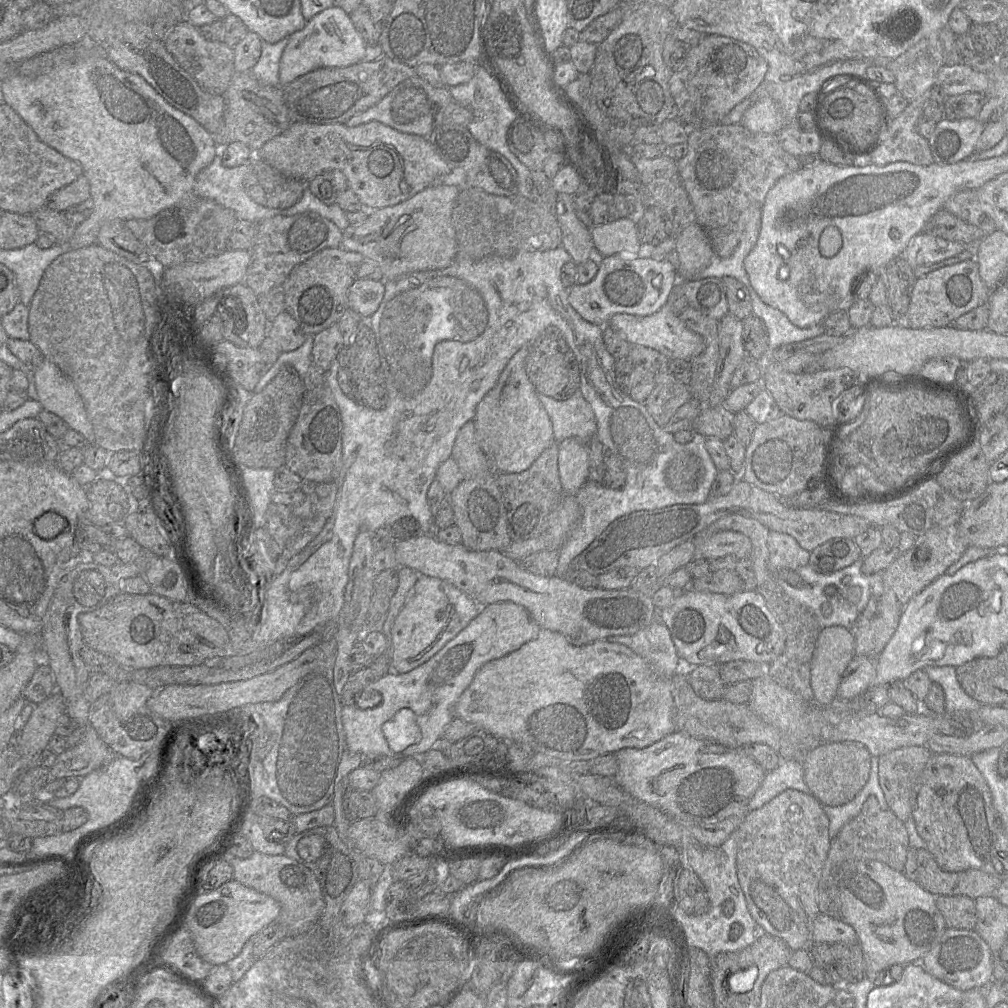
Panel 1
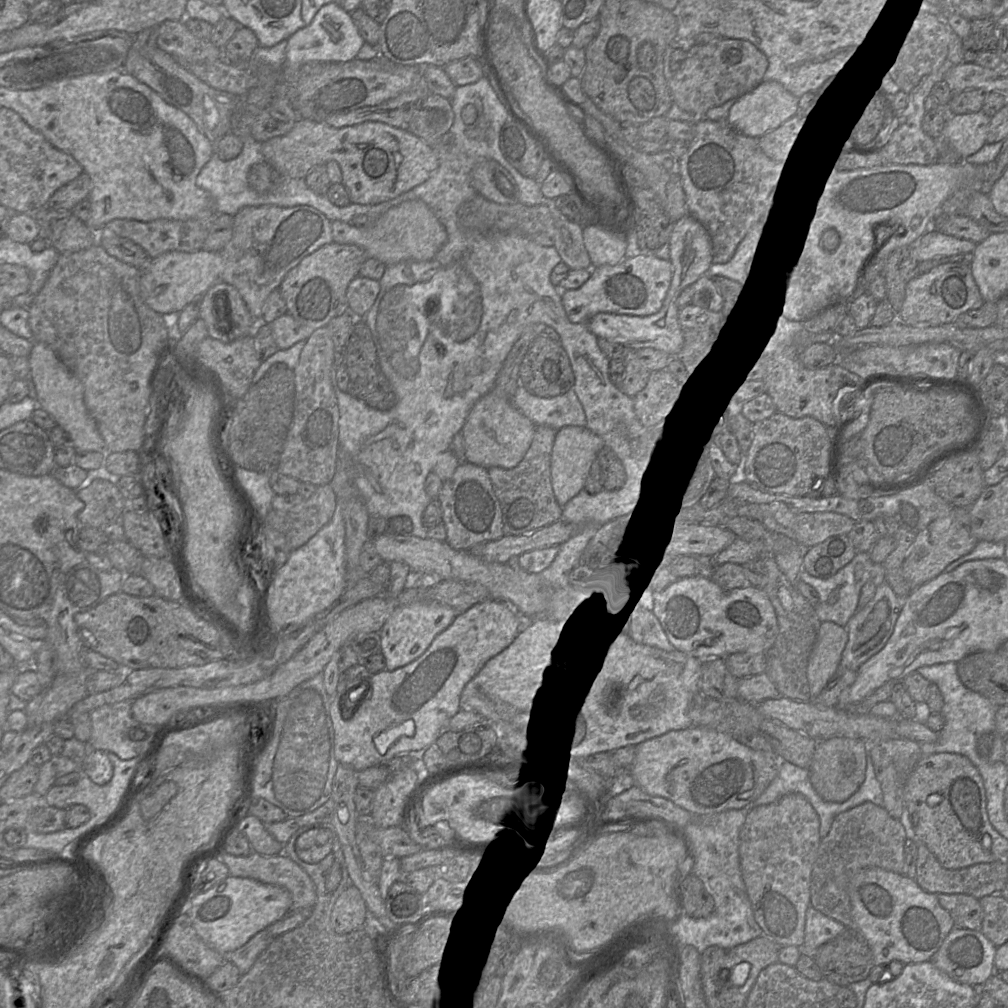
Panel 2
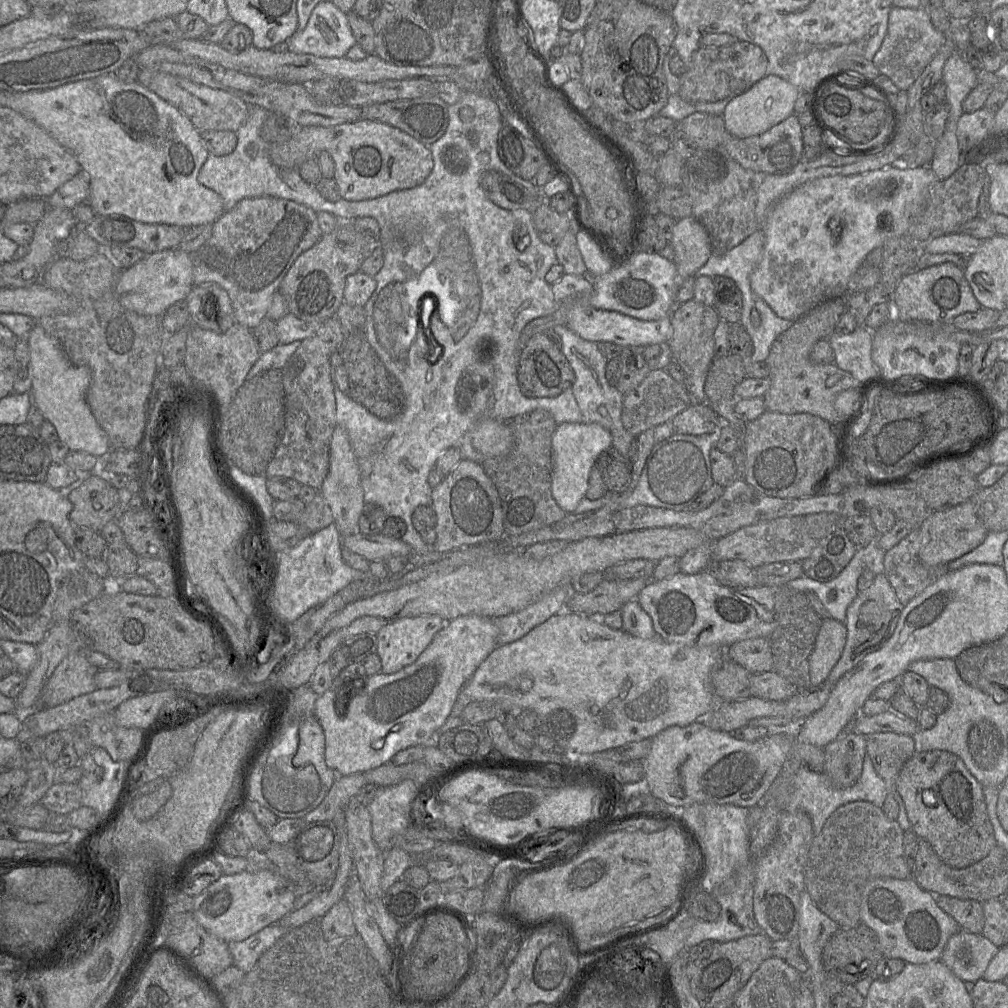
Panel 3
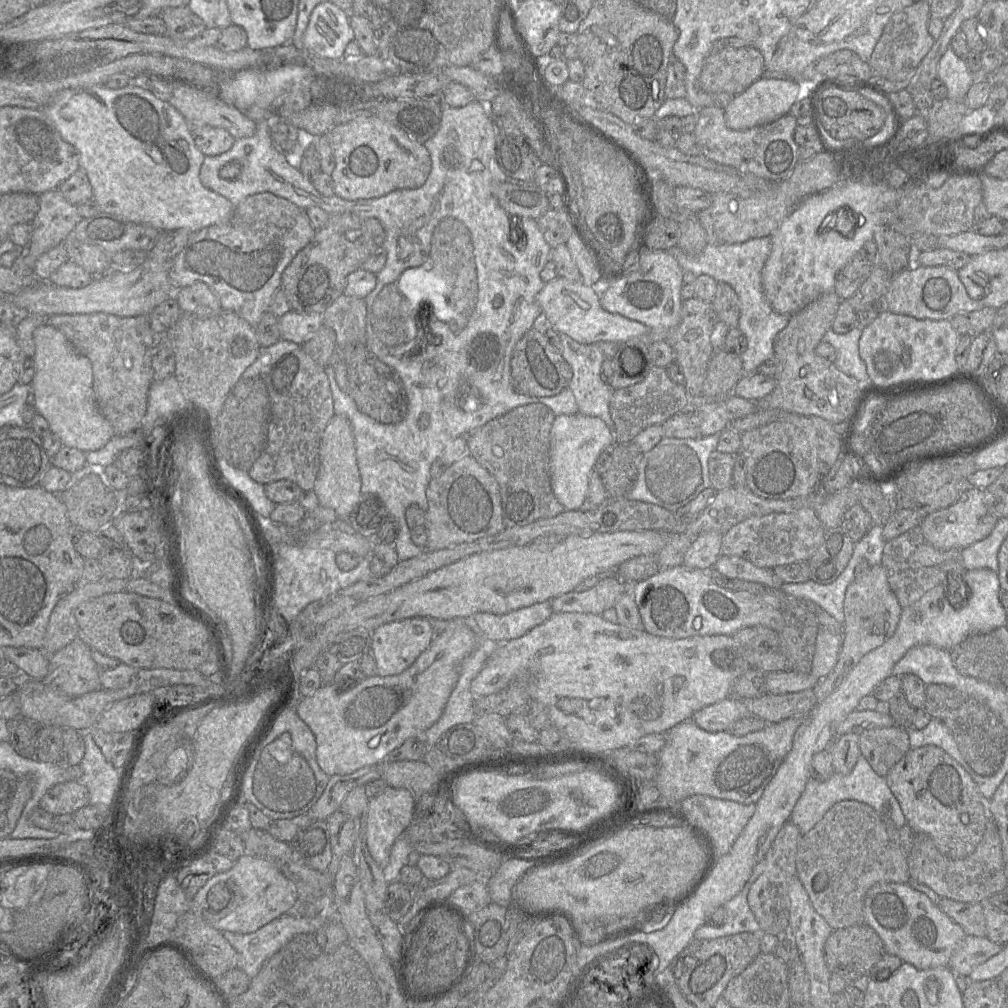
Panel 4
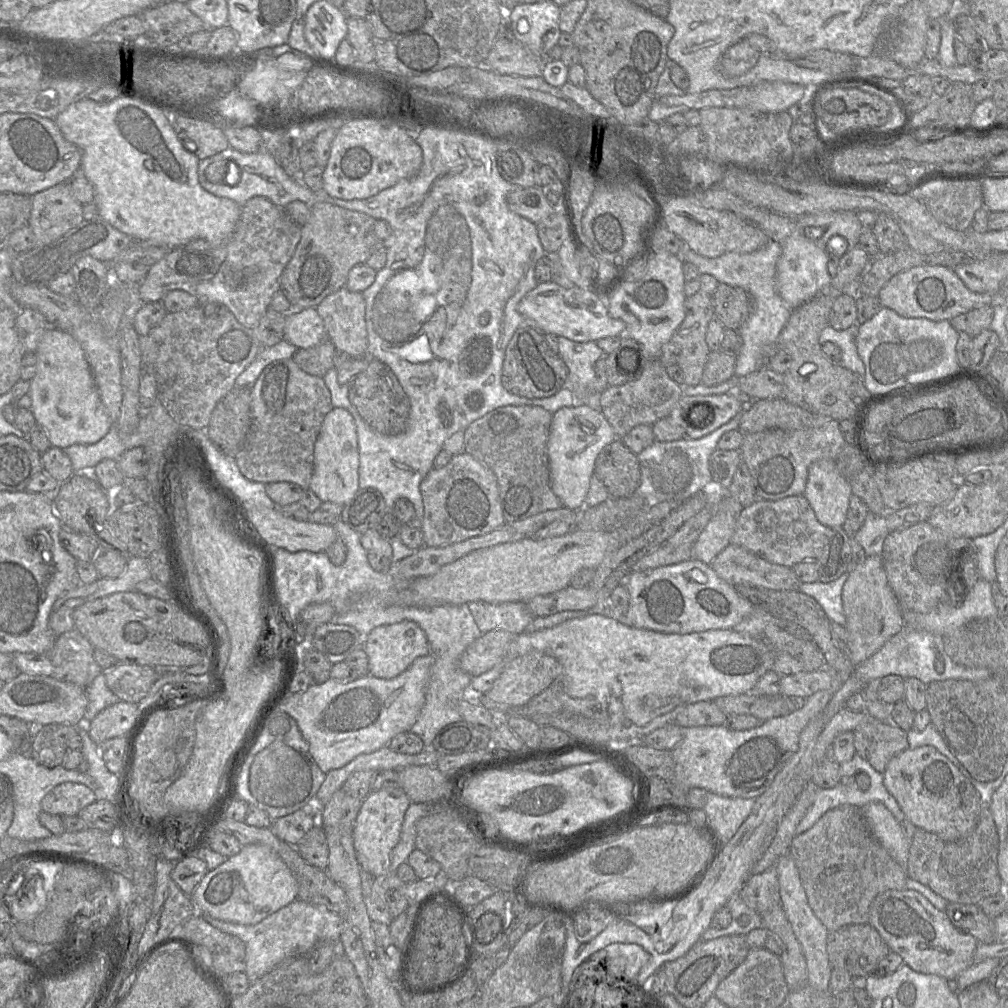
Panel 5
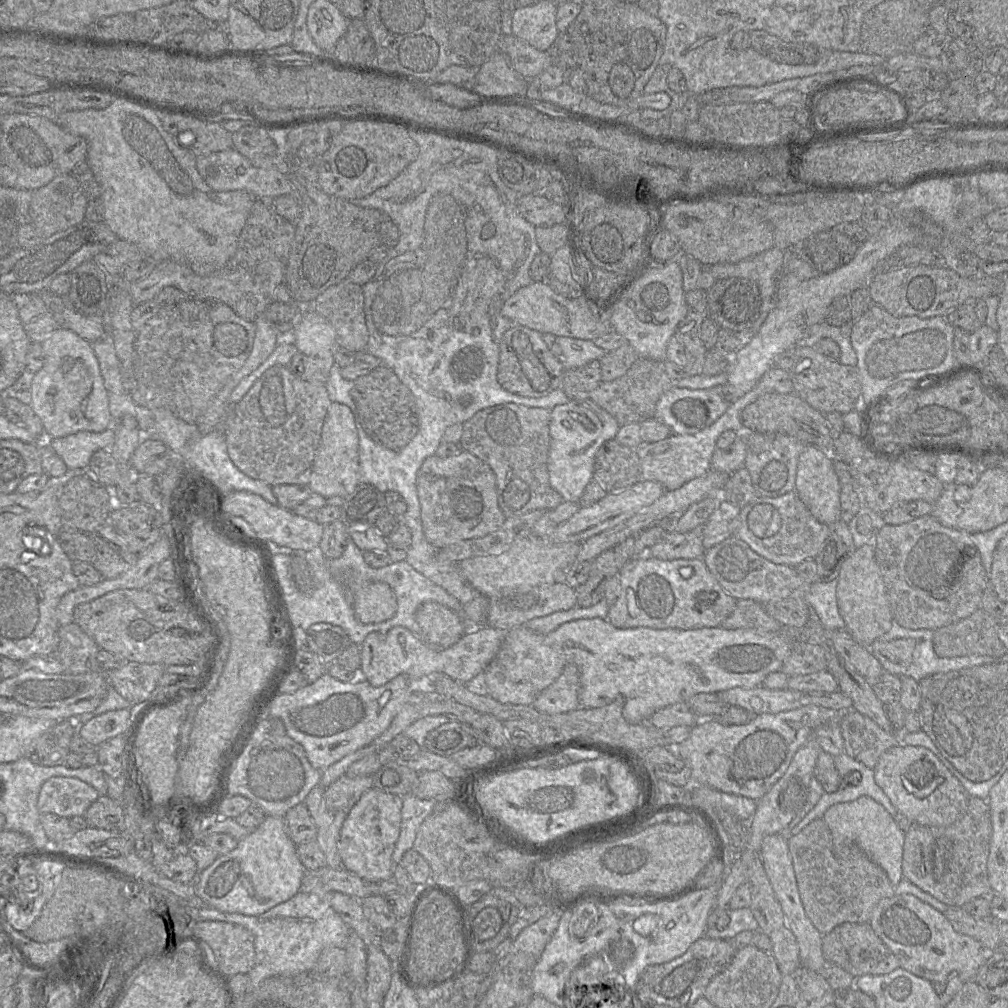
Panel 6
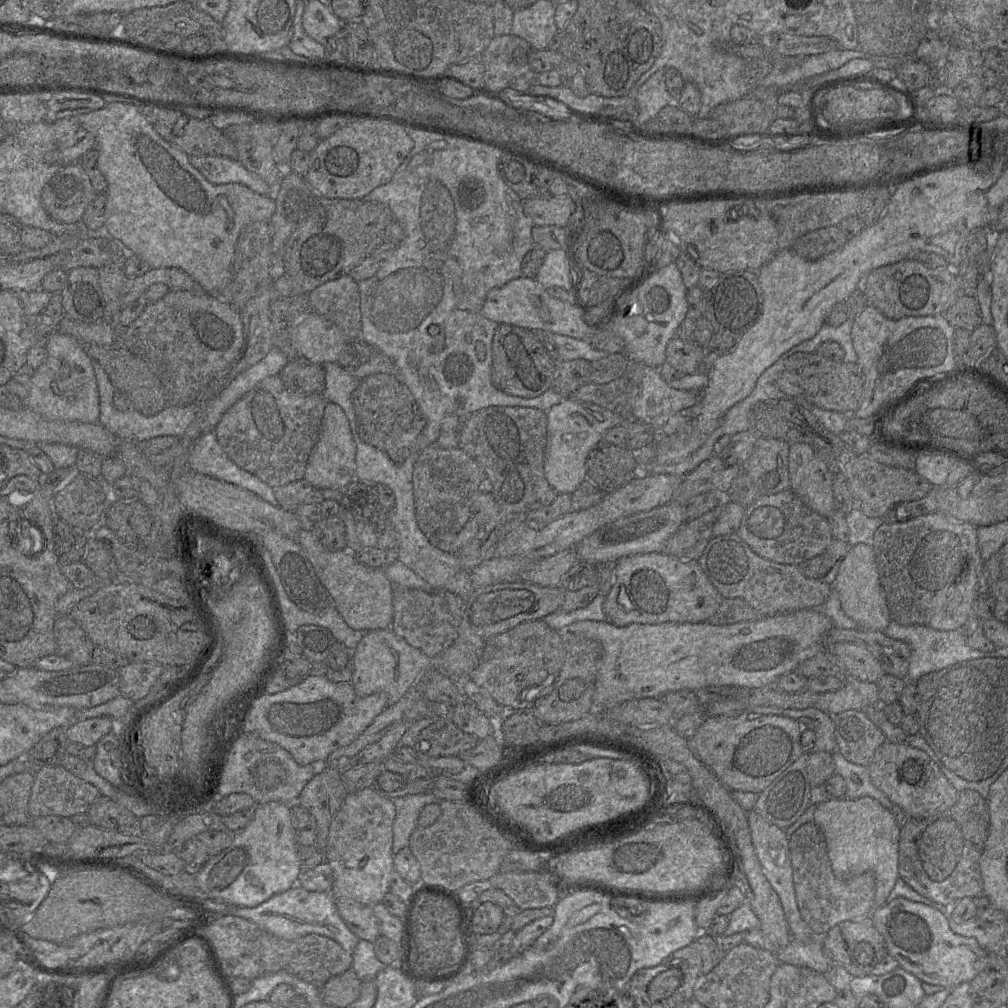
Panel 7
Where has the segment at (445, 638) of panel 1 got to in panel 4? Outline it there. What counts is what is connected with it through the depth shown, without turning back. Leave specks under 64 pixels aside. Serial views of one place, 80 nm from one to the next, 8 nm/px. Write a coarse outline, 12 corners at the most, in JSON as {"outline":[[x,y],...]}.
{"outline":[[413,617],[372,632],[377,675],[398,675],[430,646],[431,621]]}

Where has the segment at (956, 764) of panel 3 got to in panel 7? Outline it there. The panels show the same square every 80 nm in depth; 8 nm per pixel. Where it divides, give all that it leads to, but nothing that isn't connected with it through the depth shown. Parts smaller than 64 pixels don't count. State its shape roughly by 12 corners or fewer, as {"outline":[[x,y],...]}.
{"outline":[[886,741],[873,785],[911,818],[950,809],[958,791],[929,756]]}

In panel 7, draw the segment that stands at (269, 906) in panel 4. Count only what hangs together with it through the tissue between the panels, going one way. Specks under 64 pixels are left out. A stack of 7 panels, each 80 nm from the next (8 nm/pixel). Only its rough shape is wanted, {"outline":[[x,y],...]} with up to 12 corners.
{"outline":[[257,804],[194,874],[208,898],[255,907],[297,885],[291,805]]}

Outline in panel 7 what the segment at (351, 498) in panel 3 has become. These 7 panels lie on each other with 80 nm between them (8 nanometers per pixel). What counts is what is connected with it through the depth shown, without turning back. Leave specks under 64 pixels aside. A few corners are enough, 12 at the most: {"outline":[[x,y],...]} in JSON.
{"outline":[[327,402],[304,478],[344,490],[356,445],[340,406]]}

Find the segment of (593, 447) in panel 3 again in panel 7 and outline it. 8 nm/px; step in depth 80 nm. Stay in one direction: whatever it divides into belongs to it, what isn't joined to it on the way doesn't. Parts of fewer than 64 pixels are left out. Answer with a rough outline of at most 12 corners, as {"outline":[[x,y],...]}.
{"outline":[[564,398],[548,411],[545,476],[557,493],[587,479],[587,458],[626,418]]}

